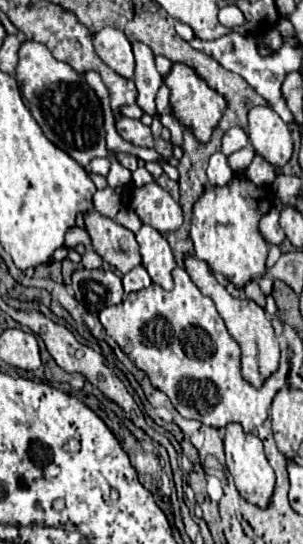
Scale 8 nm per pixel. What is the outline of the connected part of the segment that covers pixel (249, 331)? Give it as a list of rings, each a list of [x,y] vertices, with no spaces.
[[[194,255],[184,257],[184,269],[190,275],[190,279],[196,283],[196,287],[200,289],[202,295],[210,297],[220,313],[220,317],[224,319],[228,333],[236,339],[236,343],[242,349],[242,375],[246,381],[250,381],[252,385],[260,387],[264,383],[264,379],[274,373],[278,369],[278,359],[280,359],[280,345],[278,345],[278,337],[274,335],[274,327],[270,323],[270,319],[266,317],[264,307],[260,307],[258,303],[254,303],[252,299],[238,299],[232,297],[224,285],[220,285],[212,273],[212,269],[208,267],[208,263],[196,259]]]

